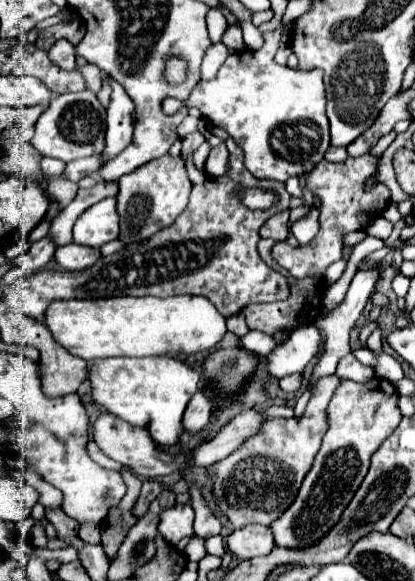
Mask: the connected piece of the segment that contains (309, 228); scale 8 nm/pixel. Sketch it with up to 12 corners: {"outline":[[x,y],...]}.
{"outline":[[319,209],[291,223],[291,233],[301,245],[317,235]]}

